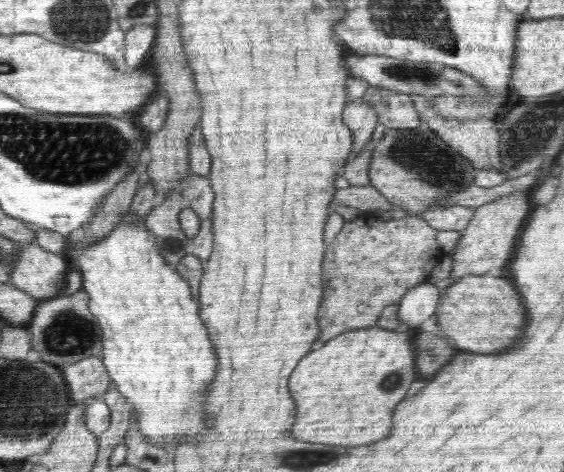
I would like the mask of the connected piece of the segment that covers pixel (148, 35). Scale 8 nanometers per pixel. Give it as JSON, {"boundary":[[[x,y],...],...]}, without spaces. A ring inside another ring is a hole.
{"boundary":[[[140,24],[126,30],[123,48],[130,68],[140,68],[144,64],[144,60],[148,58],[146,52],[152,48],[156,33],[157,27],[152,24]]]}

